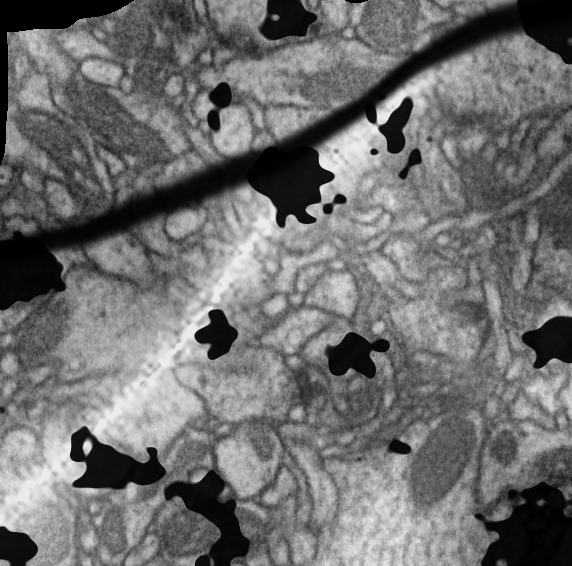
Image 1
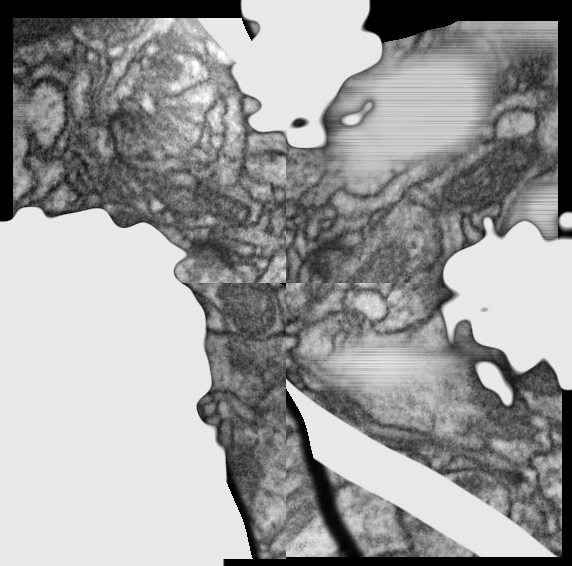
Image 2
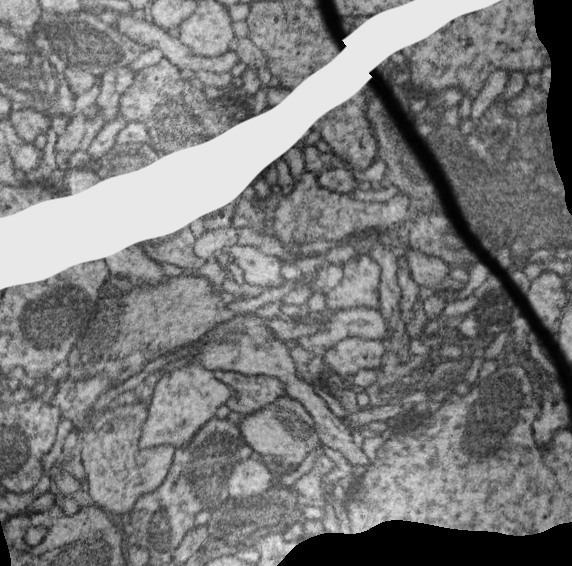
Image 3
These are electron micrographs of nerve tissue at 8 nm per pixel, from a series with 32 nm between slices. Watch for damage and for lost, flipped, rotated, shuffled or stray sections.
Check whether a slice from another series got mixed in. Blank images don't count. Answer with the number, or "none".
none

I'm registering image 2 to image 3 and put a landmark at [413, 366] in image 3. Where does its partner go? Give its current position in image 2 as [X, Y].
[215, 186]

